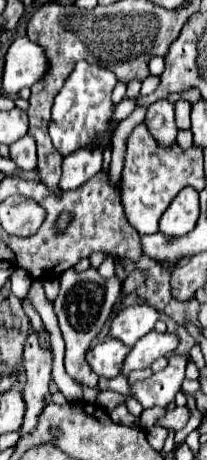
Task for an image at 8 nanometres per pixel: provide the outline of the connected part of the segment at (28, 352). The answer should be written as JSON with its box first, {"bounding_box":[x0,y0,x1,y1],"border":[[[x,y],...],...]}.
{"bounding_box":[21,333,51,435],"border":[[[33,333],[23,349],[23,369],[25,369],[25,403],[27,403],[27,411],[25,411],[25,419],[21,425],[21,435],[27,435],[29,431],[35,431],[37,427],[37,417],[45,407],[45,399],[49,395],[49,381],[51,381],[51,351],[45,351],[39,347],[37,343],[37,335]]]}

